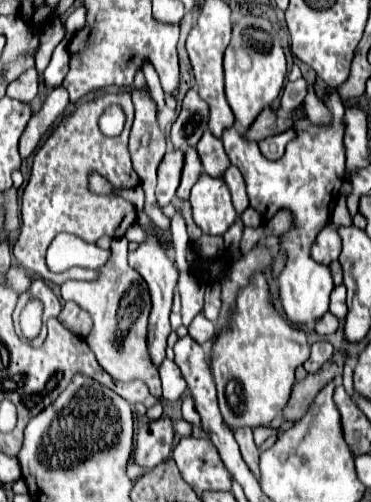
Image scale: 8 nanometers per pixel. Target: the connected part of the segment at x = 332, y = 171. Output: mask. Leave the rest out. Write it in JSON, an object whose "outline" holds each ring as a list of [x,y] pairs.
{"outline":[[[329,88],[323,97],[325,107],[331,113],[329,125],[315,125],[309,121],[307,115],[295,119],[293,127],[297,137],[289,141],[285,155],[279,161],[267,161],[257,143],[245,139],[237,127],[223,131],[223,145],[231,159],[231,163],[243,173],[247,183],[247,195],[251,207],[257,209],[267,221],[273,211],[277,209],[291,209],[297,225],[289,233],[283,235],[283,249],[287,251],[287,265],[279,275],[279,289],[281,289],[281,303],[285,309],[287,319],[297,327],[313,327],[329,307],[329,293],[333,291],[333,279],[327,265],[319,265],[309,257],[309,247],[323,225],[331,219],[337,193],[341,183],[345,181],[345,149],[343,149],[343,129],[341,117],[345,113],[343,99],[339,97],[337,89]]]}

